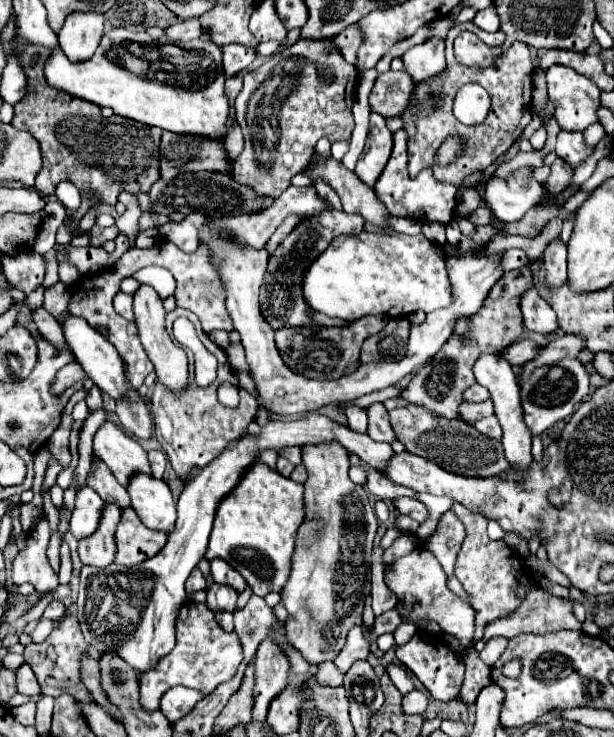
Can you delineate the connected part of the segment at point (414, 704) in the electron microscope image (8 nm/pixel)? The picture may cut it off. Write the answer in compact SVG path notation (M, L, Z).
M411 691L403 697L403 711L413 715L413 713L419 713L423 715L427 709L427 697L421 693L421 691Z

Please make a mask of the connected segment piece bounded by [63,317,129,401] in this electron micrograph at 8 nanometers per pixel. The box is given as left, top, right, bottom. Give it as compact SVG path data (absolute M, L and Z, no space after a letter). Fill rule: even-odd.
M65 317L63 333L65 333L65 339L67 339L69 347L73 349L77 361L81 363L83 371L93 381L93 385L97 385L103 393L107 393L115 401L119 401L121 397L125 397L127 391L129 391L129 387L125 383L123 359L119 357L117 349L99 331L95 331L93 327L89 327L89 323L85 323L85 319L81 319L81 317Z

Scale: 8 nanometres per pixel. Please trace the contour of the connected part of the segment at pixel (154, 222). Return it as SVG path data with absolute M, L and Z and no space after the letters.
M143 214L139 219L140 231L151 228L159 228L170 220L169 215L160 214L158 216L150 216Z

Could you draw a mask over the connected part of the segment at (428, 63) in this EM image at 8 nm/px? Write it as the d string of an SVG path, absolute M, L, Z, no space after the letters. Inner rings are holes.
M433 39L423 45L415 45L405 51L401 59L405 63L405 71L413 77L415 83L429 81L445 71L445 43Z

